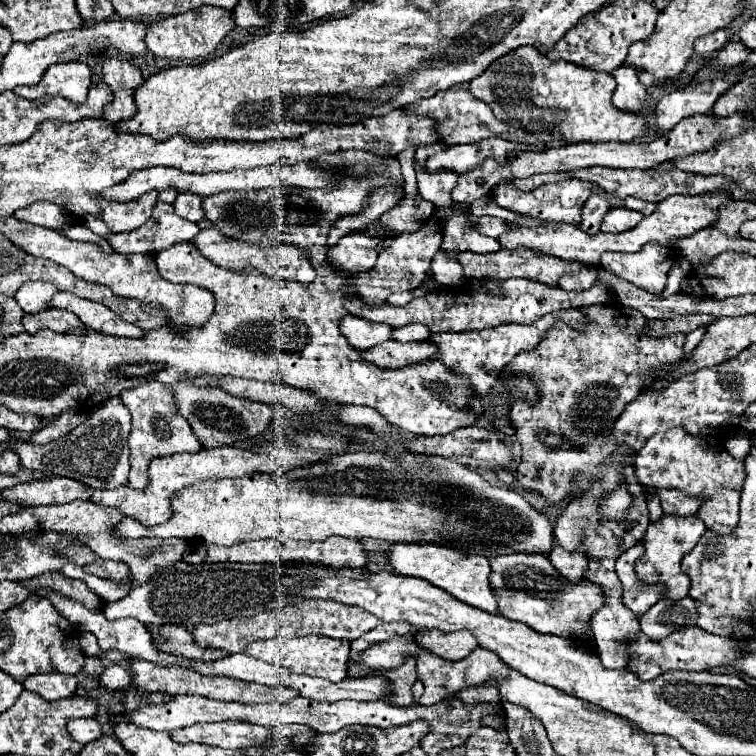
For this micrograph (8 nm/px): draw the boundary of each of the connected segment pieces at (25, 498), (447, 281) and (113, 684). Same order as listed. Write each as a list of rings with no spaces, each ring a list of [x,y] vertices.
[[[48,477],[46,481],[30,481],[30,483],[22,483],[12,489],[6,489],[2,497],[8,501],[16,501],[24,507],[36,507],[36,505],[72,503],[76,499],[90,501],[90,493],[92,489],[82,485],[76,479]]]
[[[436,253],[432,261],[432,271],[434,271],[434,279],[438,281],[438,285],[444,285],[444,287],[456,287],[466,279],[464,269],[458,263],[458,259],[446,253]]]
[[[108,665],[106,671],[104,671],[102,677],[100,677],[100,685],[102,685],[104,689],[108,689],[108,691],[110,691],[110,689],[122,691],[122,689],[126,689],[130,683],[132,683],[132,677],[130,677],[128,669],[126,669],[126,667],[120,667],[120,665]]]

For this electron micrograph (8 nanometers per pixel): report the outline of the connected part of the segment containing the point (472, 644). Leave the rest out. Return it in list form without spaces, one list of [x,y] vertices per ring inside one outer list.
[[[416,629],[416,641],[422,649],[450,661],[458,661],[466,657],[470,651],[478,647],[478,641],[472,633],[446,633],[438,629]]]

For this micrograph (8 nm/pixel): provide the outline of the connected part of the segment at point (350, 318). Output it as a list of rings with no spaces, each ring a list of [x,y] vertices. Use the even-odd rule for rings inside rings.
[[[346,315],[340,321],[340,333],[346,339],[350,339],[350,343],[358,351],[366,351],[366,349],[372,349],[372,345],[388,341],[392,327],[384,325],[384,323],[370,323],[370,321],[358,319],[354,315]]]

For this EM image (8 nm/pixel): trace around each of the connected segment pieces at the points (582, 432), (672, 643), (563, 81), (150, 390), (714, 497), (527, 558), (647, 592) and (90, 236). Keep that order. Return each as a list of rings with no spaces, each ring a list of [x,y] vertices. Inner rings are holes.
[[[622,303],[616,305],[588,305],[586,309],[580,309],[590,317],[590,329],[586,333],[578,333],[576,329],[570,329],[568,325],[554,325],[550,333],[530,351],[530,353],[518,353],[510,367],[502,373],[502,381],[512,381],[512,373],[528,373],[532,375],[532,381],[538,385],[542,397],[536,405],[528,405],[526,401],[518,399],[512,405],[510,417],[516,423],[516,439],[522,445],[522,461],[516,467],[516,479],[522,487],[538,489],[550,505],[560,505],[566,495],[572,489],[572,477],[578,469],[592,469],[602,465],[608,457],[612,457],[612,451],[618,449],[618,443],[610,439],[610,427],[618,419],[618,415],[624,411],[624,407],[634,401],[642,389],[644,383],[652,383],[652,369],[664,365],[664,363],[678,363],[684,355],[684,333],[672,333],[670,337],[642,337],[642,325],[646,325],[646,317],[638,313],[636,309],[630,309]],[[538,431],[550,431],[558,433],[566,439],[582,441],[584,447],[580,449],[548,449],[538,439]]]
[[[696,625],[678,629],[658,641],[650,641],[650,637],[646,637],[640,631],[638,637],[628,637],[628,643],[630,643],[630,665],[626,665],[626,669],[638,675],[642,681],[650,681],[666,671],[710,671],[716,667],[732,667],[742,655],[742,647],[738,641],[712,635]]]
[[[518,47],[498,61],[494,61],[480,77],[470,81],[468,91],[490,105],[500,121],[506,121],[518,129],[524,129],[530,137],[538,141],[524,141],[532,145],[562,145],[562,143],[606,143],[622,141],[630,143],[648,133],[648,121],[638,113],[626,113],[612,105],[614,77],[610,73],[594,73],[592,69],[568,63],[550,61],[546,55],[538,53],[534,47]]]
[[[148,381],[140,387],[132,387],[120,393],[120,399],[132,413],[132,431],[128,435],[130,447],[130,479],[132,489],[146,489],[148,485],[148,465],[156,457],[174,453],[196,453],[202,449],[200,441],[194,437],[190,423],[176,411],[172,393],[160,381]]]
[[[670,429],[666,433],[656,433],[650,441],[636,453],[634,471],[642,485],[656,489],[682,489],[690,495],[702,495],[704,503],[698,517],[708,529],[716,533],[730,533],[738,525],[738,503],[744,485],[744,463],[730,457],[720,443],[710,443],[706,437],[690,437],[684,429]]]
[[[522,553],[520,555],[492,555],[488,561],[492,569],[490,587],[494,589],[494,595],[498,601],[498,613],[508,619],[522,621],[538,633],[550,633],[550,635],[558,635],[564,639],[578,637],[582,631],[590,629],[592,613],[604,603],[604,593],[598,585],[588,583],[588,581],[580,581],[578,585],[568,583],[560,573],[556,573],[548,557],[544,555],[522,555]]]
[[[634,545],[622,557],[616,561],[616,573],[622,583],[622,603],[636,615],[642,617],[662,595],[664,589],[662,585],[640,585],[636,573],[634,573],[634,563],[642,555],[642,545]]]
[[[70,225],[68,229],[64,229],[62,231],[66,237],[70,237],[70,239],[76,239],[76,241],[94,241],[94,243],[98,243],[104,251],[108,251],[108,253],[112,253],[114,249],[102,239],[102,237],[98,237],[96,233],[92,233],[90,229],[86,229],[84,225]]]

